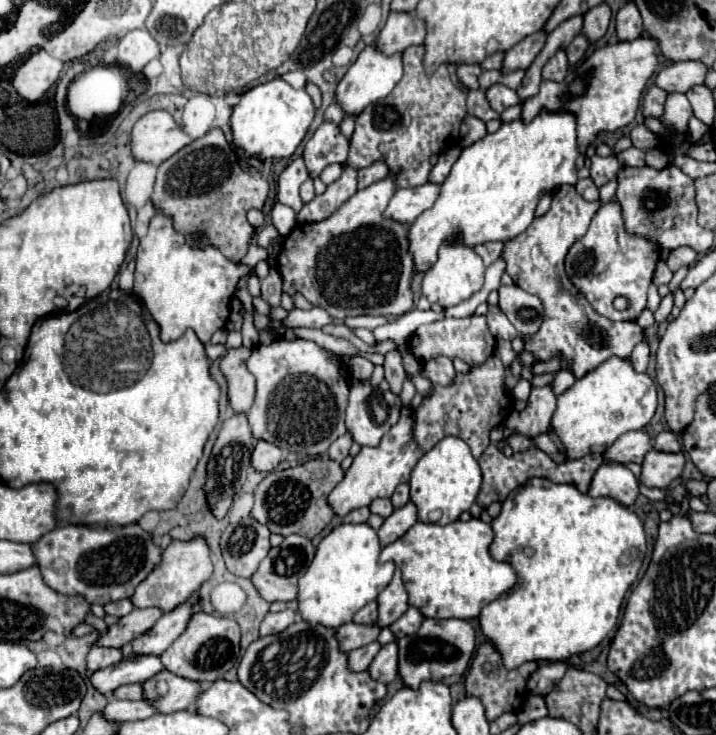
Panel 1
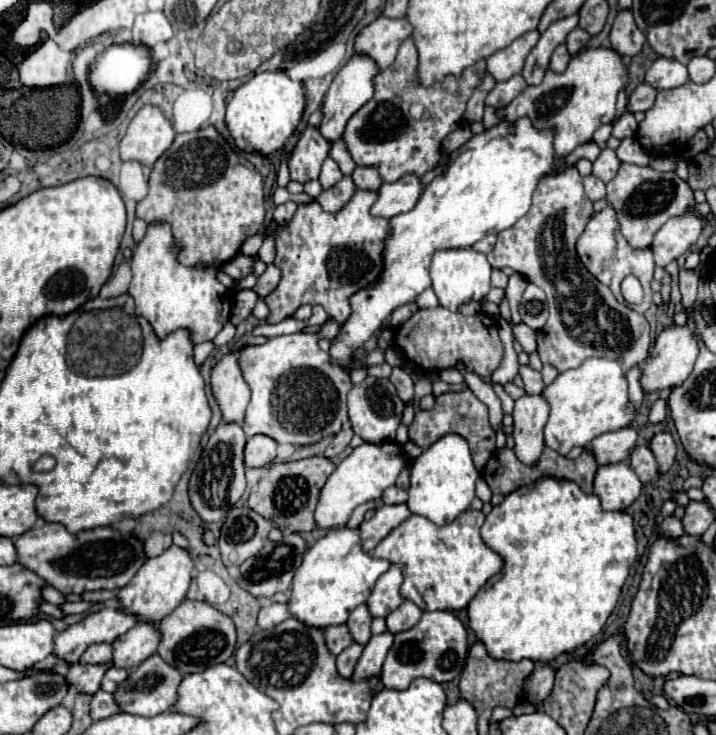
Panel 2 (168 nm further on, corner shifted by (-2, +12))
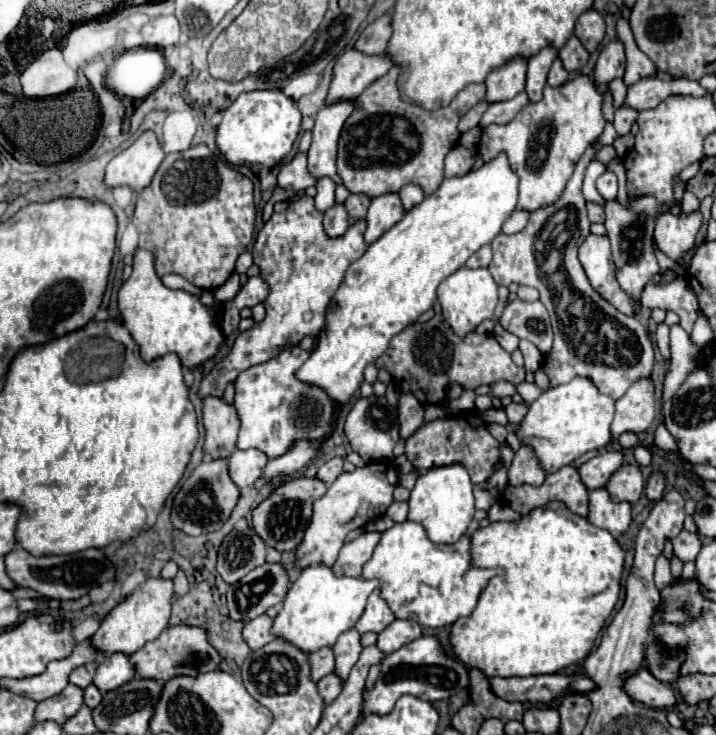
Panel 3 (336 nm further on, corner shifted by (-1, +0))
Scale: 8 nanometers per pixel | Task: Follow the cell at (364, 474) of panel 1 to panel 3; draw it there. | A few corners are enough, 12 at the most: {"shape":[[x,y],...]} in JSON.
{"shape":[[370,462],[316,500],[298,566],[332,566],[392,504],[398,470]]}

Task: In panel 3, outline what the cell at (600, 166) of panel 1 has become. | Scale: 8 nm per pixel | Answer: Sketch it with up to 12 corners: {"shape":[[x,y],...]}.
{"shape":[[606,170],[596,188],[604,200],[616,198],[618,178]]}

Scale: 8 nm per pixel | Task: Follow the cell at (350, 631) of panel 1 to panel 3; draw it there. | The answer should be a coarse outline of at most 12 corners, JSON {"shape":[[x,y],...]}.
{"shape":[[334,650],[310,654],[312,678],[320,680],[334,670]]}

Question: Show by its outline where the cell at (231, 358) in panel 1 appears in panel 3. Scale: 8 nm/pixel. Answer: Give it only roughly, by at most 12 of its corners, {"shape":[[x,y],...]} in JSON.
{"shape":[[204,398],[204,450],[228,458],[240,418],[234,404]]}

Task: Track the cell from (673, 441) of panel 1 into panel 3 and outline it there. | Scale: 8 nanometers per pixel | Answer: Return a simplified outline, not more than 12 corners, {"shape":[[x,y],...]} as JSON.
{"shape":[[652,472],[646,484],[646,496],[660,500],[666,478],[662,472]]}

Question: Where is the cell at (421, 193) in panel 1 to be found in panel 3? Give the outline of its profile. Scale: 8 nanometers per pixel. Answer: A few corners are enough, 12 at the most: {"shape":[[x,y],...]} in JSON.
{"shape":[[396,192],[372,198],[364,240],[372,244],[406,210]]}

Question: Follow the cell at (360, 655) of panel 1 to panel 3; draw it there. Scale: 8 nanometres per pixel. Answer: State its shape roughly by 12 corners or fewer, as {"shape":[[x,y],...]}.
{"shape":[[330,672],[320,684],[320,696],[332,704],[344,686],[336,672]]}

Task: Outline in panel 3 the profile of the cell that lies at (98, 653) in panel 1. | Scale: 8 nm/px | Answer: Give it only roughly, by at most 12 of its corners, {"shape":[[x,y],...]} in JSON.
{"shape":[[98,664],[78,666],[70,682],[86,688],[92,684]]}

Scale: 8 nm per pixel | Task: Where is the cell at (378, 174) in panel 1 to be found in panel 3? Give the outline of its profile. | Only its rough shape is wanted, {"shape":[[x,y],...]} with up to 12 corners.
{"shape":[[350,194],[344,202],[350,222],[366,216],[370,198]]}

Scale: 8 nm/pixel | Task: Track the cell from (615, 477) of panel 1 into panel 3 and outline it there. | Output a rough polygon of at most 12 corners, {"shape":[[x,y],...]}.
{"shape":[[606,488],[590,490],[588,520],[620,536],[632,520],[630,502]]}

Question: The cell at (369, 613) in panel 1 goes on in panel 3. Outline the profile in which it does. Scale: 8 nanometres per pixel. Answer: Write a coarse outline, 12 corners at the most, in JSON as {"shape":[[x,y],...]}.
{"shape":[[356,628],[334,644],[336,670],[348,676],[358,662],[362,644]]}

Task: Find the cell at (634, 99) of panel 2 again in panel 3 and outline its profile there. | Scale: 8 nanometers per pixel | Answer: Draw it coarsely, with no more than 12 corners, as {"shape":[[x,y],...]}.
{"shape":[[624,106],[616,110],[614,126],[618,136],[628,134],[638,110]]}

